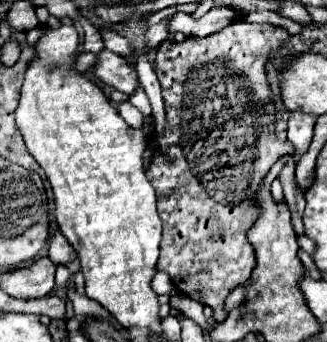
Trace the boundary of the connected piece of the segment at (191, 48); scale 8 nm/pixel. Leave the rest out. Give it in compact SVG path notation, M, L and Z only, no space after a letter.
M239 17L225 29L207 37L187 37L183 43L166 40L156 49L154 69L163 87L167 113L163 137L153 137L149 141L153 159L147 169L147 179L157 193L157 211L163 221L157 271L165 271L175 283L177 291L203 305L209 305L217 323L225 321L227 317L223 303L229 291L243 285L255 267L255 253L253 245L247 241L247 231L253 227L259 213L255 201L257 189L261 187L261 181L269 173L271 165L281 155L293 153L293 145L279 143L275 135L275 103L265 73L269 55L283 49L289 37L289 31L283 27L257 25Z

